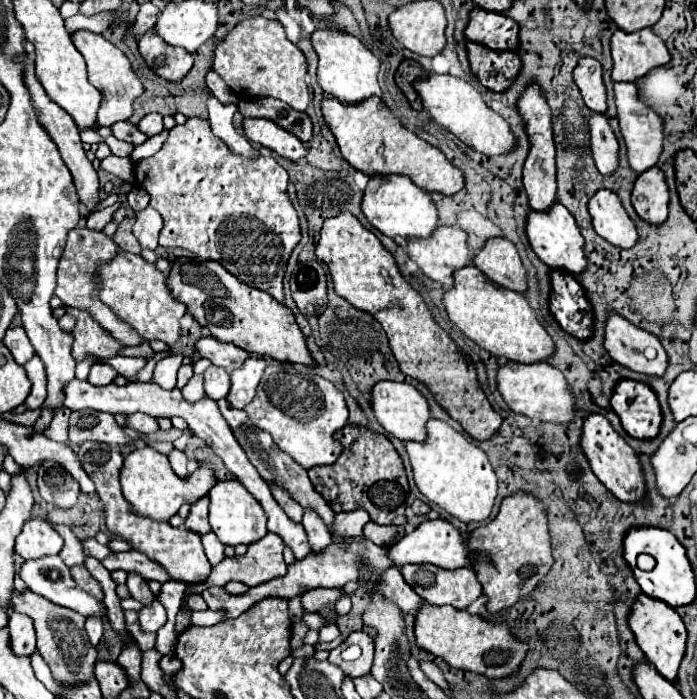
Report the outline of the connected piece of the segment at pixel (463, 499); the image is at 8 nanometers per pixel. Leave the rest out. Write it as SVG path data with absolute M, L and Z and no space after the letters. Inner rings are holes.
M431 419L427 427L427 441L425 443L407 441L405 449L411 459L415 483L429 501L439 505L451 517L457 517L465 523L469 521L481 523L491 515L497 497L495 471L485 451L467 441L463 433L455 431L445 421Z

